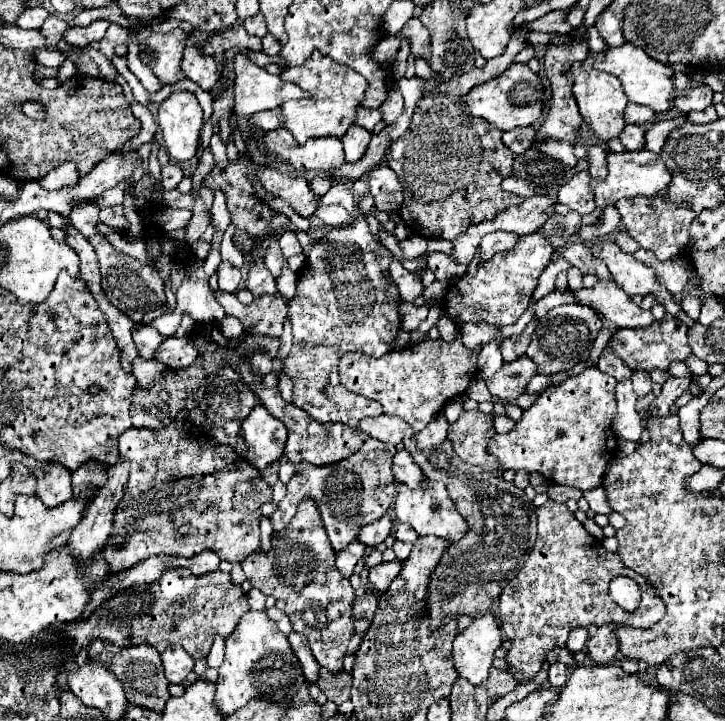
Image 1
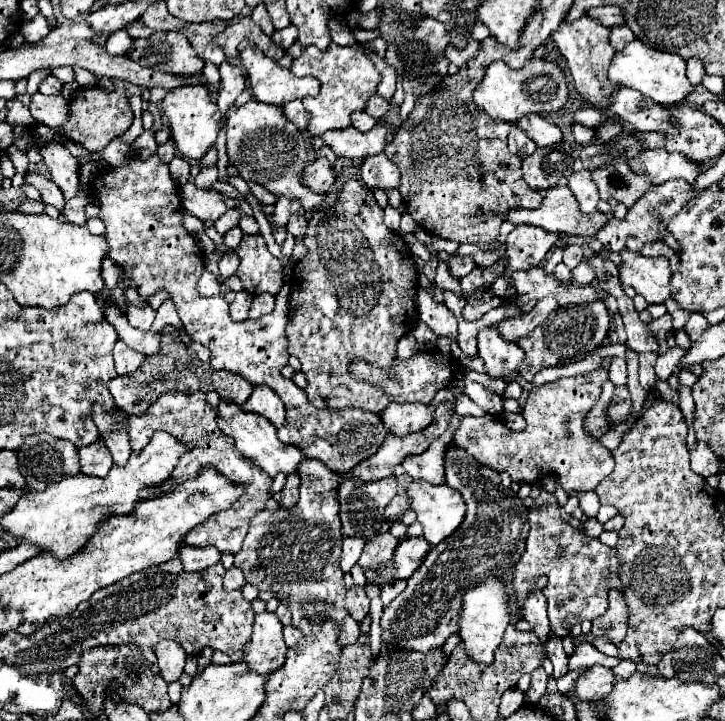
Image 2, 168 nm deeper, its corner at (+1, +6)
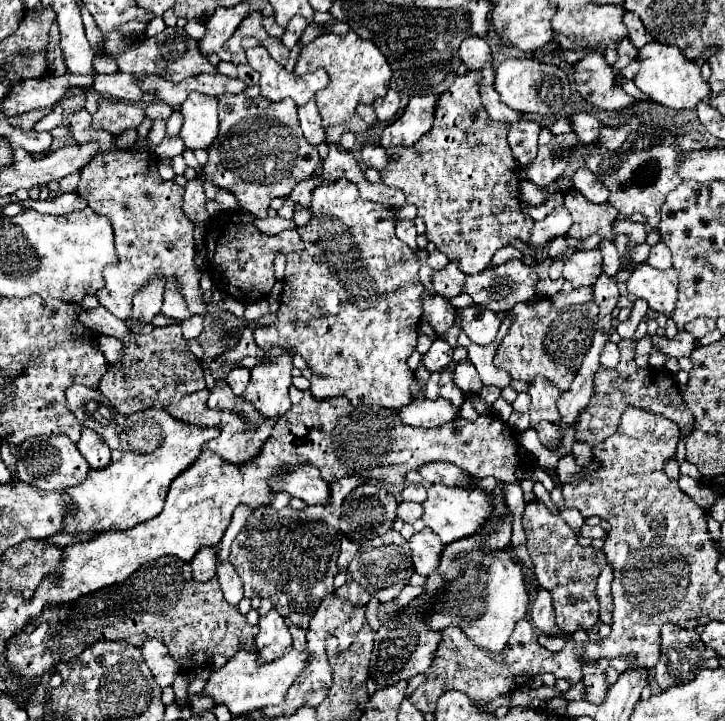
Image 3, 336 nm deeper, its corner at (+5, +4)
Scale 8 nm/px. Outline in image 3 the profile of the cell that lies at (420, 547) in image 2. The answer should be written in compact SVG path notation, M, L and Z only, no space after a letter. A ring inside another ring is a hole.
M424 528L420 532L416 532L410 540L410 552L412 552L412 564L414 564L414 572L428 576L440 560L440 552L444 548L444 544L438 540L438 536L430 530Z

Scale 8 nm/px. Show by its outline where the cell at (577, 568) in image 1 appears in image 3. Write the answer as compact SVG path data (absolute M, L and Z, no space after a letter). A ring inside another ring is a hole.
M532 500L522 516L526 532L526 548L536 568L538 586L552 594L552 604L556 612L556 626L562 634L574 634L578 628L592 628L598 622L598 600L594 594L596 580L606 566L606 556L602 550L592 546L580 546L574 530L560 518L550 514L550 510L540 500Z

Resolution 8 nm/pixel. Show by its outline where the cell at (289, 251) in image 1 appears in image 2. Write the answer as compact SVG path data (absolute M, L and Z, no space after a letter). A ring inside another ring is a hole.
M292 214L286 230L288 230L290 234L294 234L294 238L302 238L304 232L306 232L306 226L308 226L308 218L306 218L306 216L296 216L296 214Z

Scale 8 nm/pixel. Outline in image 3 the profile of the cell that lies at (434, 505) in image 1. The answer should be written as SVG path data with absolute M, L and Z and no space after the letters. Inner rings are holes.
M434 484L434 486L428 486L428 498L422 502L422 508L424 508L424 514L422 514L424 524L444 544L450 544L454 540L460 540L464 536L474 534L484 524L484 520L490 516L492 502L490 502L490 496L486 492L480 492L474 488L460 488L460 486L450 488L444 484Z

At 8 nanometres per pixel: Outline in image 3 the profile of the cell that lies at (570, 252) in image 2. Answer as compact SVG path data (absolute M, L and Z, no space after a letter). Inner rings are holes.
M558 236L558 238L554 238L554 240L548 244L548 254L550 254L552 260L562 258L566 252L570 252L570 246L568 246L568 242L566 242L564 236Z

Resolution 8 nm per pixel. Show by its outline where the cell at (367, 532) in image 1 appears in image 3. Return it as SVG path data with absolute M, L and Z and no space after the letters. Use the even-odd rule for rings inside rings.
M410 484L410 486L406 486L404 490L402 490L402 500L404 502L424 502L426 500L426 488L424 486L414 486L414 484Z

